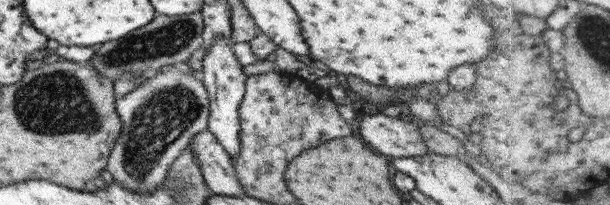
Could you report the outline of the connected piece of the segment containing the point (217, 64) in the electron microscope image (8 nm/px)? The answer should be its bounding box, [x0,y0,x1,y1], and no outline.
[202,37,246,158]

